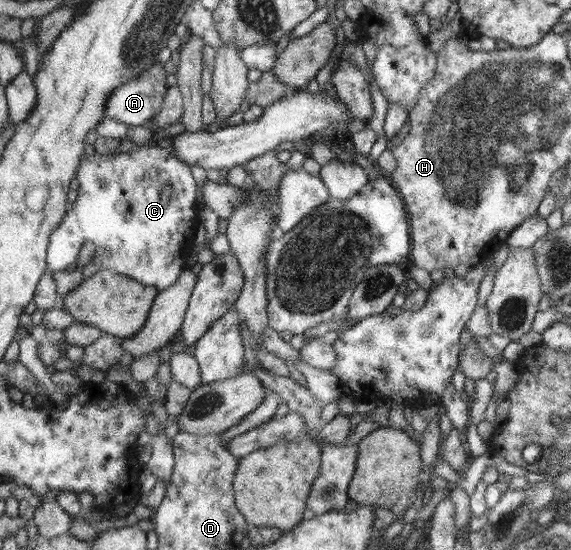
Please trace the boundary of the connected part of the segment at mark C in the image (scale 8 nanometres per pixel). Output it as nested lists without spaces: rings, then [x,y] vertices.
[[[142,145],[134,146],[134,150],[130,150],[130,152],[122,152],[114,153],[109,156],[100,156],[100,154],[92,154],[91,156],[87,156],[85,153],[81,157],[80,167],[76,171],[76,178],[80,182],[80,187],[78,188],[78,196],[76,199],[76,205],[70,211],[66,211],[66,216],[62,219],[62,222],[56,230],[52,232],[50,235],[50,240],[47,248],[47,267],[44,271],[44,274],[41,276],[39,280],[39,284],[37,285],[34,302],[37,304],[38,309],[52,309],[56,308],[59,304],[59,296],[57,294],[56,282],[54,281],[54,272],[62,272],[64,269],[68,269],[70,264],[74,264],[74,262],[78,261],[80,256],[80,250],[82,248],[82,244],[86,242],[86,240],[90,241],[95,246],[95,255],[91,258],[91,261],[94,262],[94,266],[98,268],[98,270],[111,270],[114,272],[118,272],[118,274],[126,275],[141,284],[146,286],[155,287],[158,291],[165,290],[169,288],[172,284],[176,283],[178,275],[182,273],[183,267],[186,263],[186,258],[190,256],[190,249],[192,249],[194,244],[194,237],[197,231],[198,226],[200,226],[200,215],[201,212],[200,205],[196,201],[196,182],[194,181],[194,177],[192,177],[191,168],[186,163],[182,163],[180,159],[176,156],[173,156],[171,152],[168,150],[158,148],[158,146],[148,146]]]

